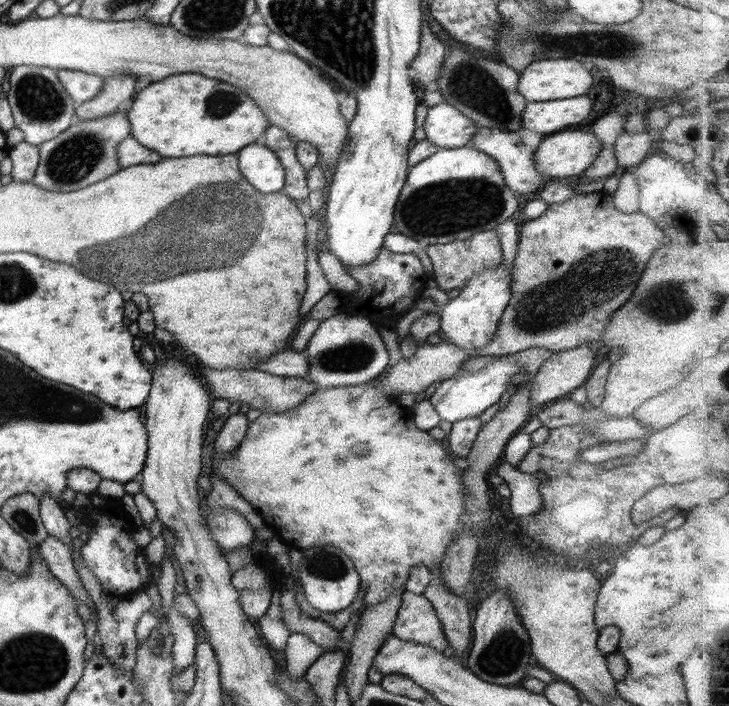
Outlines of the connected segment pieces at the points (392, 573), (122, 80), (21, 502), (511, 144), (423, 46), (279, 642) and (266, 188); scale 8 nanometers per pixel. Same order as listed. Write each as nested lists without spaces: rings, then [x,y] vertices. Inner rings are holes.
[[[364,383],[358,386],[339,386],[328,390],[316,390],[309,394],[298,406],[285,411],[264,411],[253,422],[249,422],[244,438],[239,442],[238,448],[233,453],[213,454],[211,470],[229,484],[238,494],[248,501],[268,529],[274,536],[281,538],[290,548],[304,550],[317,543],[330,544],[346,554],[354,564],[355,570],[361,578],[361,591],[364,592],[363,602],[365,608],[381,604],[395,590],[405,590],[410,571],[418,565],[422,565],[432,572],[432,567],[440,565],[446,555],[446,547],[450,546],[454,537],[460,531],[460,517],[464,515],[464,488],[463,474],[466,470],[454,465],[454,456],[442,446],[442,442],[432,438],[427,431],[420,430],[412,424],[411,411],[400,407],[399,403],[383,394],[372,384]]]
[[[130,75],[120,77],[112,77],[104,79],[104,87],[102,92],[80,105],[76,105],[75,114],[81,121],[94,120],[95,118],[104,118],[111,114],[116,114],[120,108],[120,104],[124,100],[132,98],[135,92],[137,80]]]
[[[30,492],[10,498],[3,504],[1,516],[19,536],[30,544],[36,542],[39,545],[48,539],[49,535],[39,512],[39,500]]]
[[[480,128],[474,133],[469,144],[472,148],[490,156],[498,163],[501,173],[505,178],[506,186],[514,192],[528,194],[528,192],[539,191],[544,187],[550,178],[540,174],[534,166],[534,148],[530,148],[522,143],[520,136],[516,132],[502,132],[502,130],[490,130],[490,128]]]
[[[425,23],[421,29],[420,51],[411,64],[412,70],[416,71],[415,82],[420,83],[425,92],[435,89],[435,84],[442,74],[441,66],[444,58],[446,58],[446,46]]]
[[[276,590],[271,596],[267,612],[258,620],[258,629],[273,653],[278,650],[284,651],[288,637],[291,635],[290,630],[286,628],[286,624],[282,620],[283,612],[280,599],[280,590]]]
[[[261,141],[250,144],[236,154],[243,177],[264,194],[281,190],[285,183],[285,168],[277,155]]]

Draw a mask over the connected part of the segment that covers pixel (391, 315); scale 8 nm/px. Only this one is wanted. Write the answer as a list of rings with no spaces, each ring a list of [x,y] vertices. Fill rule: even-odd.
[[[380,247],[373,261],[346,268],[348,274],[358,282],[358,290],[343,293],[344,311],[348,315],[371,320],[377,328],[396,328],[398,320],[414,309],[418,300],[423,299],[422,291],[426,289],[430,276],[422,266],[420,258],[413,253],[394,253]]]

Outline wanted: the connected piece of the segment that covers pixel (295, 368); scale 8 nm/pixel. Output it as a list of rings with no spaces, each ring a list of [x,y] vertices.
[[[286,348],[284,351],[277,352],[269,356],[265,361],[258,363],[255,368],[269,372],[274,376],[306,378],[308,364],[304,352],[296,352]]]

